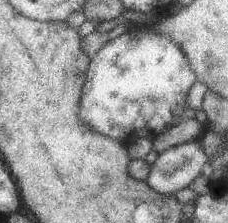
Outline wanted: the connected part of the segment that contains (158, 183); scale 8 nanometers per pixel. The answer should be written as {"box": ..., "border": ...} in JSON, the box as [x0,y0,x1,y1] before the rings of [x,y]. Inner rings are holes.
{"box":[144,139,207,196],"border":[[[192,139],[158,153],[149,166],[144,182],[154,192],[173,196],[176,191],[194,182],[207,161],[205,152]]]}

